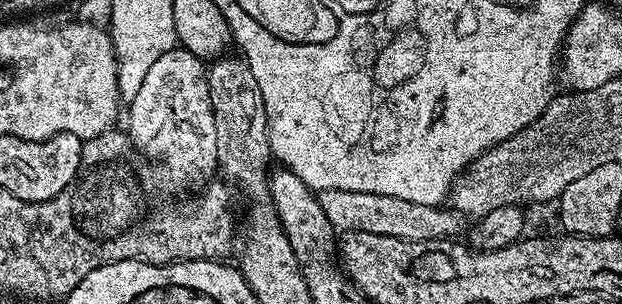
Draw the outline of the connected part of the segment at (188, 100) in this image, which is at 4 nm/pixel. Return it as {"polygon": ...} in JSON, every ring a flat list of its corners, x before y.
{"polygon":[[175,47,160,55,148,70,136,99,128,103,130,114,125,125,131,143,143,157,162,157,176,176,201,183,209,182,218,169,216,119,212,119,207,72,203,58,192,55,187,49]]}

